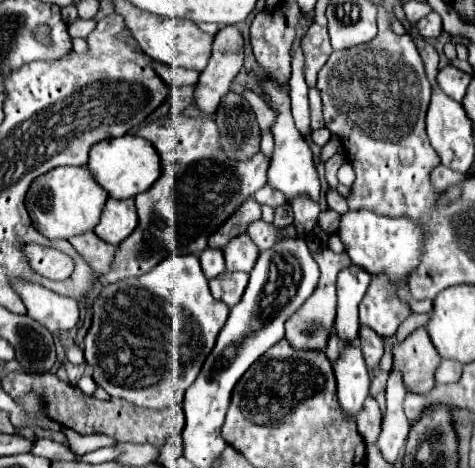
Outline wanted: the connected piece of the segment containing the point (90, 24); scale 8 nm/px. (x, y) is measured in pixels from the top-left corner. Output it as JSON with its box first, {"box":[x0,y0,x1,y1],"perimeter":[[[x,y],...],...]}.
{"box":[68,18,94,38],"perimeter":[[[78,18],[76,22],[72,22],[70,26],[68,26],[68,32],[72,34],[72,38],[88,38],[90,36],[90,32],[94,30],[94,20],[82,20],[82,18]]]}

